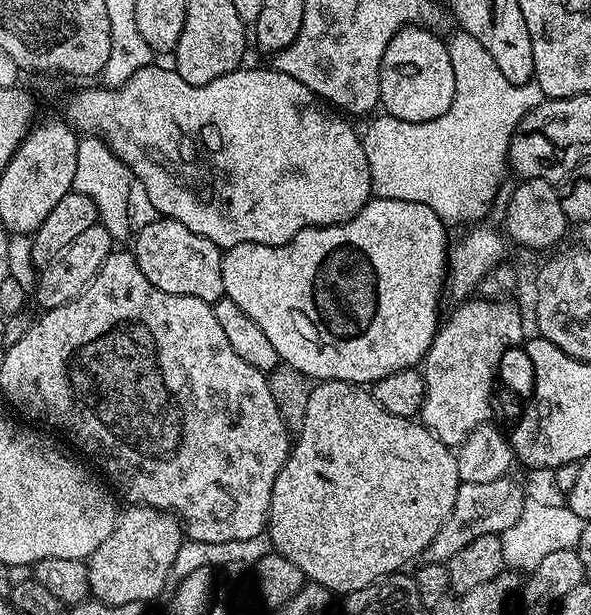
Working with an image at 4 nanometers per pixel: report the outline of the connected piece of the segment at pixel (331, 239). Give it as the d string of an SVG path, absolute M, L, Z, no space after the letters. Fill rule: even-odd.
M373 197L363 205L363 209L359 209L359 213L355 213L355 217L330 227L305 227L291 241L278 247L240 243L228 248L221 256L224 298L235 301L235 305L239 305L239 309L243 309L243 313L247 313L247 317L251 317L251 321L255 321L255 325L263 329L263 334L270 339L271 345L275 345L275 353L284 366L299 369L299 373L308 375L313 381L334 379L344 383L372 385L396 371L416 368L424 360L429 346L433 344L439 320L442 318L441 291L443 295L443 288L447 283L451 238L449 239L445 230L447 224L439 217L439 213L435 213L435 209L430 209L427 205L419 205L419 201L395 201Z

